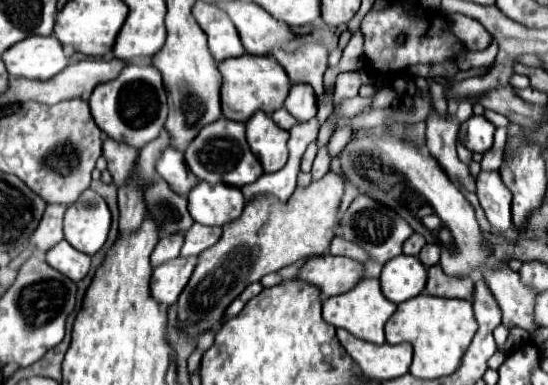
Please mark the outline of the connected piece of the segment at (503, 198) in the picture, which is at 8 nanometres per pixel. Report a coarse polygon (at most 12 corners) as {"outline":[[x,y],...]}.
{"outline":[[480,172],[476,194],[488,222],[512,228],[510,192],[500,172]]}

